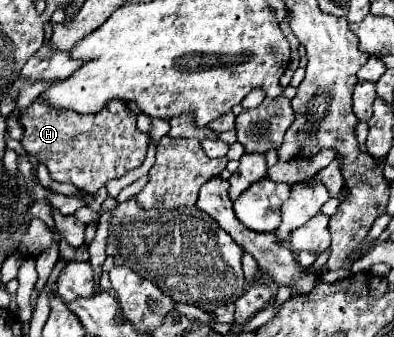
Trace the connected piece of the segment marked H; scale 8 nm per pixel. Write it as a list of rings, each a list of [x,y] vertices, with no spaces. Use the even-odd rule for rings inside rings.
[[[39,97],[21,113],[19,121],[25,129],[23,149],[39,157],[55,181],[73,183],[81,191],[99,191],[107,181],[139,167],[149,147],[149,135],[137,129],[137,115],[119,99],[107,103],[95,115],[79,115],[55,109]]]

